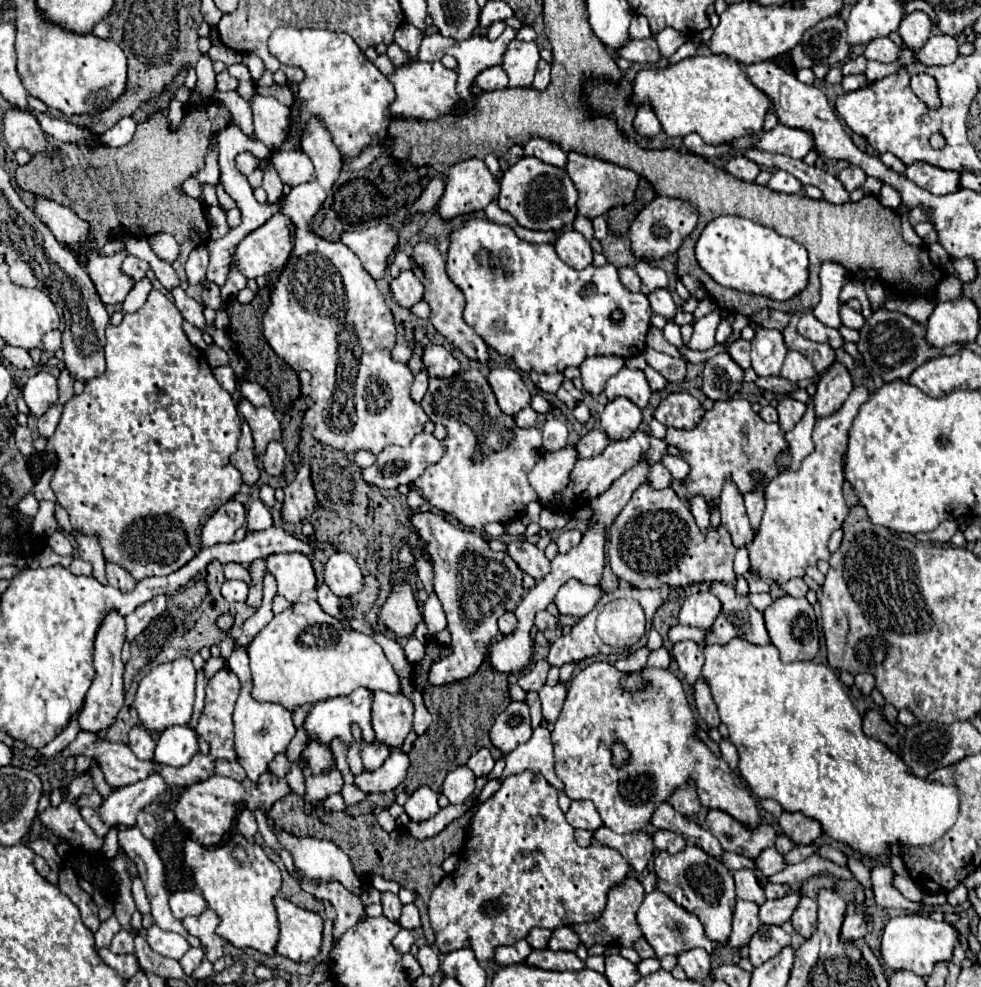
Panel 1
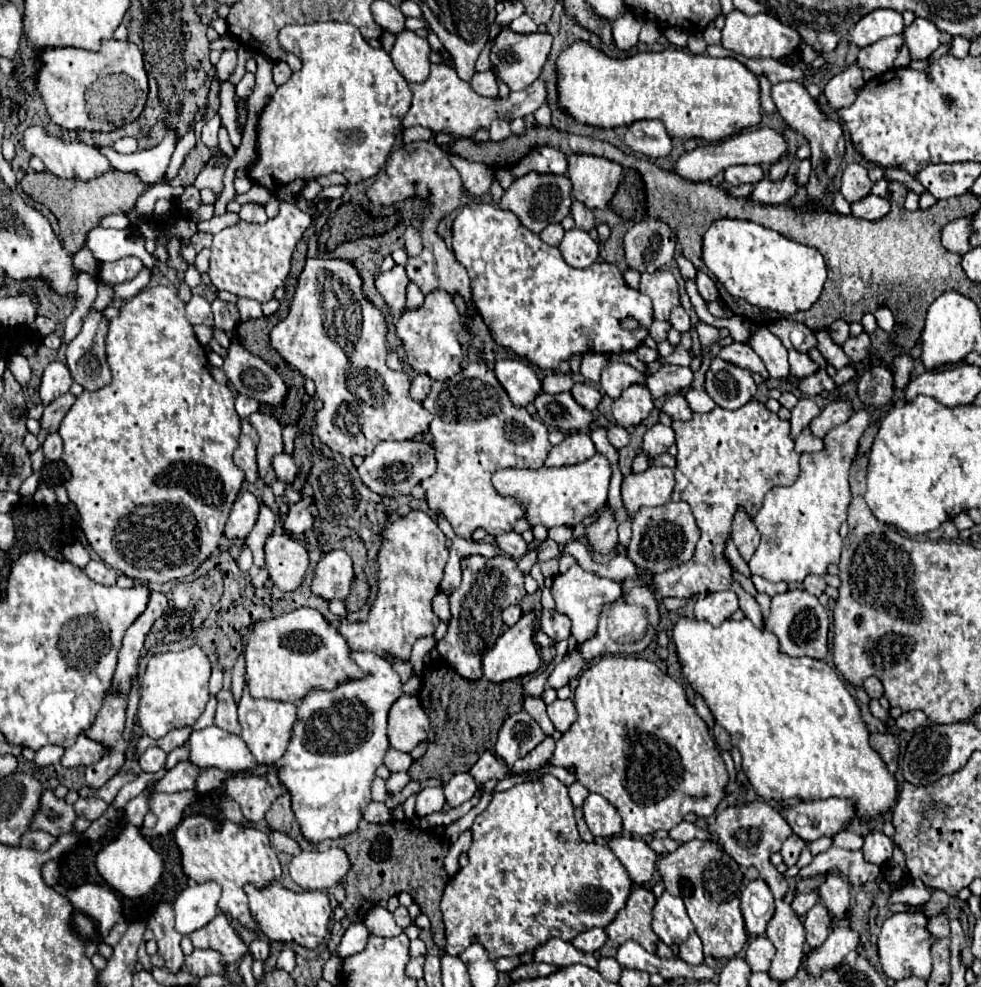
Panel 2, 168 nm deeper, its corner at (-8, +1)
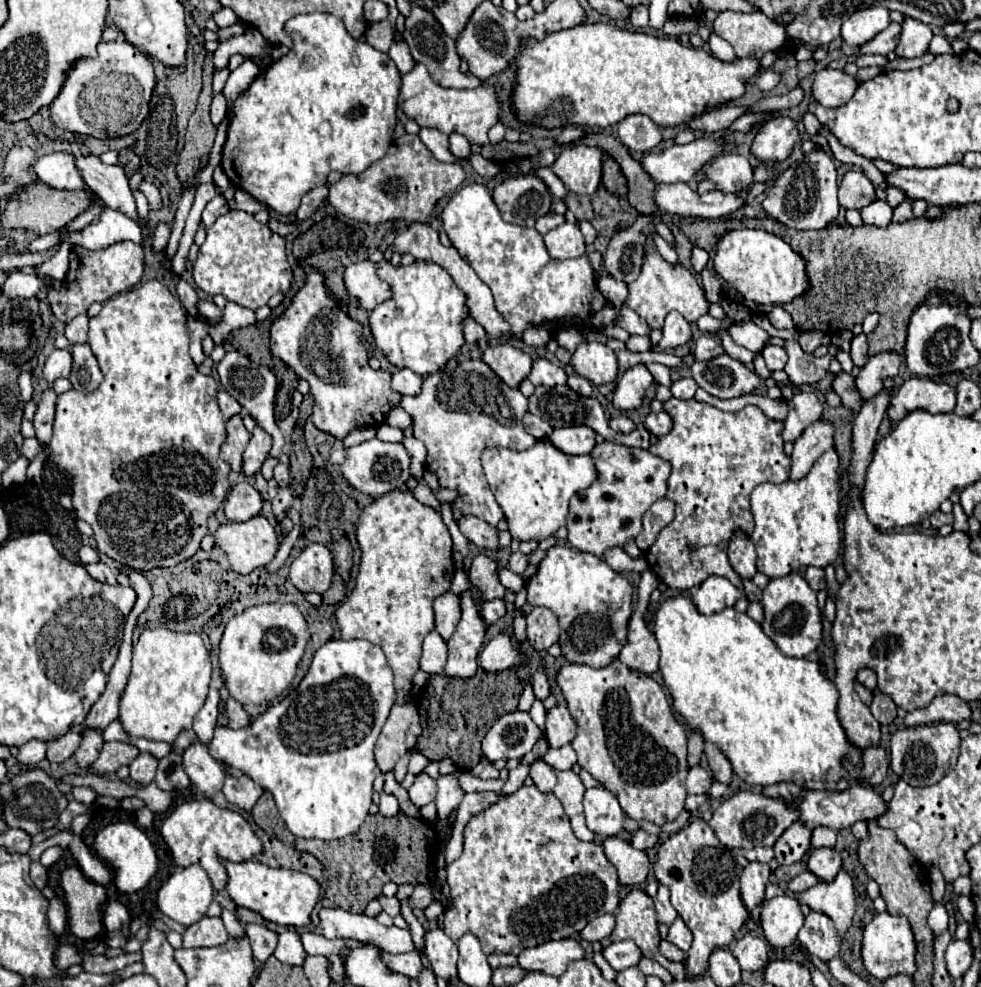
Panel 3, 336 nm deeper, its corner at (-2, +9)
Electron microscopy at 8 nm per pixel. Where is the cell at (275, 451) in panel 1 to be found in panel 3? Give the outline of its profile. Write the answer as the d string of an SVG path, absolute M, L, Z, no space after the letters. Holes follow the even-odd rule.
M278 463L278 465L274 467L274 479L276 479L276 483L278 483L280 487L286 487L288 481L290 481L290 469L288 469L288 465Z

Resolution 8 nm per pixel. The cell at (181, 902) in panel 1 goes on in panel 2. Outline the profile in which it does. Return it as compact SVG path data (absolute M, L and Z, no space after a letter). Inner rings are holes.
M206 881L194 887L186 887L174 901L174 917L176 931L182 935L190 935L196 929L208 925L218 911L220 885Z

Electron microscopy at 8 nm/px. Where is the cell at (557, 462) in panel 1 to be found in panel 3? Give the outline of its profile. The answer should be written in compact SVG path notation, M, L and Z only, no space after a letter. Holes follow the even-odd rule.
M560 427L548 439L566 455L588 455L596 445L596 433L590 427Z

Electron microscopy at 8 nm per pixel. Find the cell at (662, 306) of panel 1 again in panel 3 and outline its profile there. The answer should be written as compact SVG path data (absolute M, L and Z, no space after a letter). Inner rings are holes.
M670 311L668 317L666 317L666 323L662 327L662 341L658 346L660 349L665 350L668 347L678 347L678 345L684 345L692 333L690 333L690 325L688 321L678 313L678 311Z

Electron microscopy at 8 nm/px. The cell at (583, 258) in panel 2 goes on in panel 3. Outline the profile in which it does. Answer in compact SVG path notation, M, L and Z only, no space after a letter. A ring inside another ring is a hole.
M562 223L554 231L544 235L546 249L550 257L554 259L572 259L572 257L582 257L586 253L586 243L584 235L580 233L576 223Z

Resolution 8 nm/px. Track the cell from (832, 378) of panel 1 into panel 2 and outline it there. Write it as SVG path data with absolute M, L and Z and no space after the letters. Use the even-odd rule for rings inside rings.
M842 399L832 401L832 403L828 403L826 409L810 423L810 431L812 431L812 435L824 439L824 435L826 435L830 429L838 427L840 423L846 423L850 415L852 415L852 405L850 405L848 401L842 401Z

